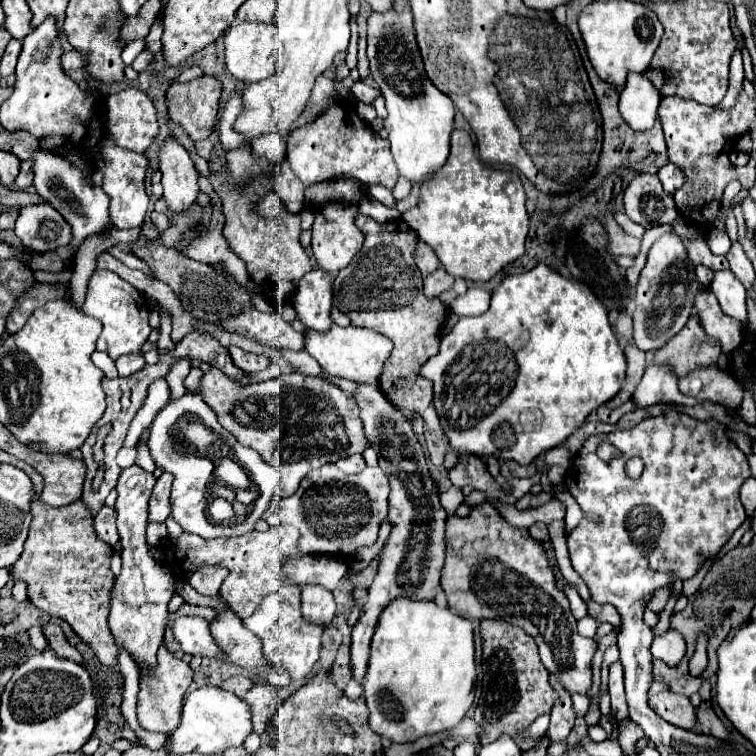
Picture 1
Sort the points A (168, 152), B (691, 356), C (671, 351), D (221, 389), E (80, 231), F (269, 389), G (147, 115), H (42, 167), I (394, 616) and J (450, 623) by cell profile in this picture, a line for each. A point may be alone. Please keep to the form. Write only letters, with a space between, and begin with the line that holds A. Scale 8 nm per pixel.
A
B C
D F
E H
G
I J

